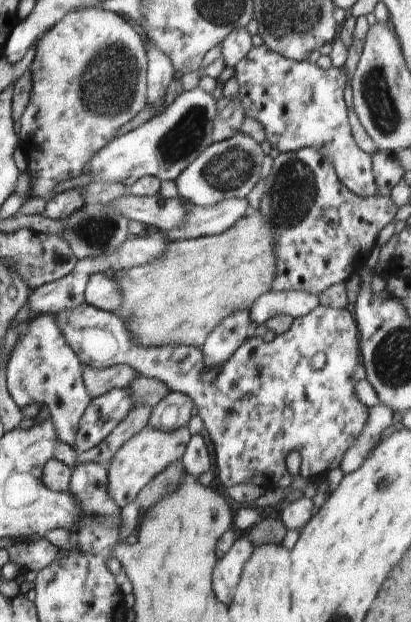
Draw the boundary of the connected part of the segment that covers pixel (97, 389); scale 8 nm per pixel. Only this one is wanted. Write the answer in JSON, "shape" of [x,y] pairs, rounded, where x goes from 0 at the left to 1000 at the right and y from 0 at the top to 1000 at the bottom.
{"shape":[[[195,585],[204,621],[221,640],[251,635],[273,625],[309,624],[338,605],[314,587],[285,585],[258,592],[229,592]]]}

